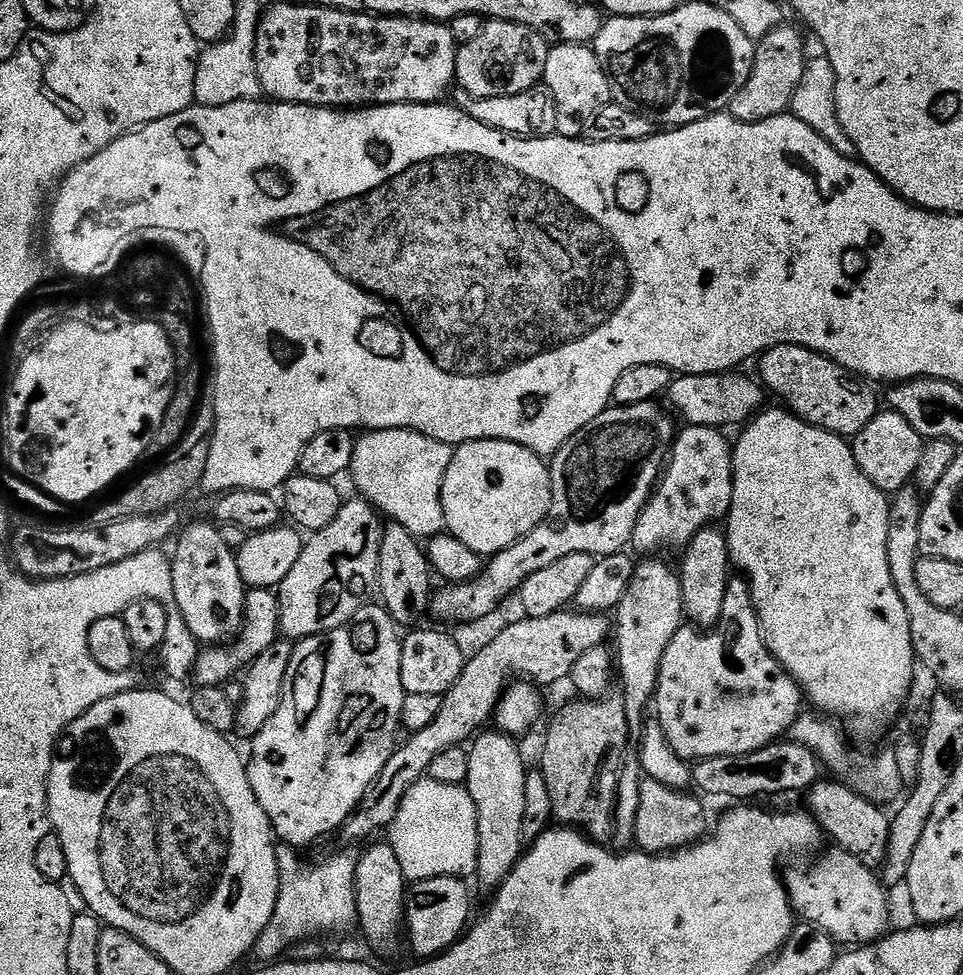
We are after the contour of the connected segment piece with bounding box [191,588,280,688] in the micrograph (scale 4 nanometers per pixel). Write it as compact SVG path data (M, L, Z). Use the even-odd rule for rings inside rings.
M248 588L244 593L244 627L234 642L227 646L204 646L196 653L196 663L192 665L191 679L196 688L214 686L219 688L228 681L235 681L242 670L264 653L278 638L280 632L280 598L270 588Z

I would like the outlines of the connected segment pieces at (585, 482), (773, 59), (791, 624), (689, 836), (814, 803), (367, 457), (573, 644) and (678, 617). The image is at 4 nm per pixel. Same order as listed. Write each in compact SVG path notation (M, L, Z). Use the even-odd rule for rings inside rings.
M647 400L641 404L609 406L602 414L598 414L598 418L594 418L594 422L590 422L590 426L578 430L578 434L574 434L570 442L566 442L551 457L552 501L548 517L530 535L523 536L518 543L491 557L487 561L486 570L475 580L449 583L441 592L439 589L432 598L431 615L445 620L449 626L470 623L490 614L506 597L519 593L520 587L526 582L526 578L530 578L530 574L546 570L546 566L558 562L558 558L566 558L566 554L581 552L599 558L625 551L631 545L634 526L638 526L638 518L646 502L660 482L678 431L677 421L658 405L659 403Z
M784 22L779 27L771 29L765 37L758 41L756 57L754 58L754 70L750 74L746 86L742 86L742 90L738 90L738 94L734 94L734 98L728 103L726 109L727 115L732 116L738 122L746 122L747 124L766 122L766 118L785 115L791 109L794 92L802 80L806 55L804 56L804 40L800 37L799 30L791 28L788 24L788 22Z
M765 407L756 413L747 424L743 425L741 434L734 440L732 465L734 466L734 498L726 517L726 535L728 537L728 555L731 563L741 568L743 579L748 582L752 594L752 605L760 619L760 628L764 631L764 641L778 658L778 662L796 680L801 693L813 709L832 718L856 716L852 728L860 736L880 736L892 724L892 719L900 712L900 703L912 692L912 679L916 676L918 661L914 642L910 634L910 618L898 590L894 590L894 578L890 578L890 562L886 562L886 538L888 537L889 497L862 474L858 462L852 453L851 443L845 437L835 436L833 432L822 430L813 424L807 424L787 407Z
M647 778L641 779L640 789L642 790L642 802L638 802L635 843L643 851L653 854L672 854L697 843L705 835L704 827L707 826L708 820L704 817L703 806L694 797L688 796L692 794L687 791L679 792L670 786L662 786L662 782L654 782Z
M821 778L806 793L807 811L833 841L835 847L854 854L867 868L879 869L888 858L892 822L883 807L874 805L857 794L847 783L836 778Z
M409 428L368 430L354 446L350 477L360 491L357 493L377 512L391 523L402 526L417 540L427 542L445 531L440 495L453 451L453 445L443 444Z
M579 610L555 612L546 618L527 616L524 621L502 631L490 646L465 663L458 682L454 682L454 686L450 686L450 690L443 695L438 718L434 718L430 726L411 733L407 737L409 740L405 744L403 741L393 752L390 762L382 766L382 774L378 774L355 814L344 823L342 836L348 840L364 840L379 828L387 829L402 806L406 790L427 777L430 762L434 762L442 750L467 745L487 725L484 723L493 719L496 705L513 679L512 672L521 681L536 686L567 681L574 662L578 662L586 650L594 650L594 646L604 644L607 636L609 639L610 620L607 615Z
M660 558L641 559L626 594L622 594L622 602L614 609L614 657L618 669L618 688L624 698L626 722L633 730L642 729L646 723L654 704L662 656L666 654L666 646L670 646L670 638L678 634L685 620L679 571L673 565L671 568L663 564Z

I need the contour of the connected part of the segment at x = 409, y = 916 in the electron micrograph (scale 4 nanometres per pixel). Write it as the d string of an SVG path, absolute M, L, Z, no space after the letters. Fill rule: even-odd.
M439 876L417 880L407 889L404 918L406 944L412 947L416 958L431 958L447 952L469 927L468 915L472 912L472 896L459 876Z

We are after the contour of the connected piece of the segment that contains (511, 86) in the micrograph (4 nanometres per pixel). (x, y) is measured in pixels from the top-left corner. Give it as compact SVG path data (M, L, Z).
M490 20L474 38L474 42L459 45L456 53L456 84L468 91L474 100L506 98L537 87L544 79L549 41L521 24L505 20Z

